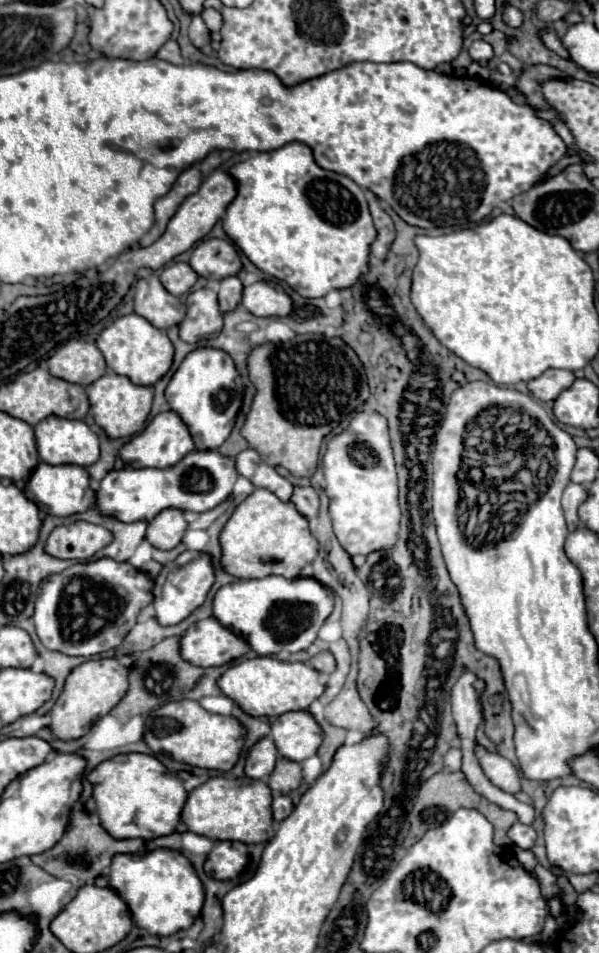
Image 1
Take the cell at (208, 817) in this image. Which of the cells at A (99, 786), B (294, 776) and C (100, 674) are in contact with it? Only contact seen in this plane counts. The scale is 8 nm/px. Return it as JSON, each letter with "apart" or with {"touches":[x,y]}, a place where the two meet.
{"A":{"touches":[183,806]},"B":{"touches":[269,787]},"C":"apart"}

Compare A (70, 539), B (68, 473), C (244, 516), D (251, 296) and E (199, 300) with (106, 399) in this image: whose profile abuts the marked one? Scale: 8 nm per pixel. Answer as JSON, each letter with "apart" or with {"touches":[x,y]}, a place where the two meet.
{"A":"apart","B":"apart","C":"apart","D":"apart","E":"apart"}

